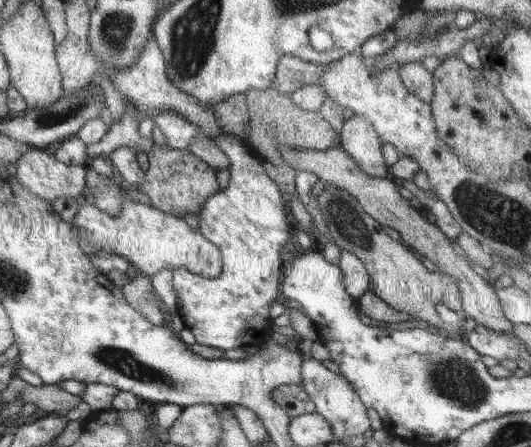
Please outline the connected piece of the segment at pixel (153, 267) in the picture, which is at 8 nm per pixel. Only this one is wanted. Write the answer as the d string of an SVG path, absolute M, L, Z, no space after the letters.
M124 187L125 191L121 191L121 211L118 215L109 215L108 213L103 213L100 209L97 209L97 206L93 203L91 195L87 194L82 201L79 202L78 212L75 214L72 223L75 224L77 227L80 228L80 235L86 240L86 243L98 249L99 252L109 252L109 253L116 253L119 254L121 257L124 257L135 265L138 271L143 272L147 275L154 276L156 273L159 273L162 269L171 269L177 270L179 267L185 267L191 273L195 275L201 275L207 278L216 278L219 277L219 274L222 272L222 251L214 244L211 243L199 230L195 230L193 227L189 226L187 222L185 222L184 218L175 217L169 215L168 213L163 213L158 209L155 209L153 206L149 205L141 205L140 203L135 203L131 201L131 199L127 196L126 188Z

